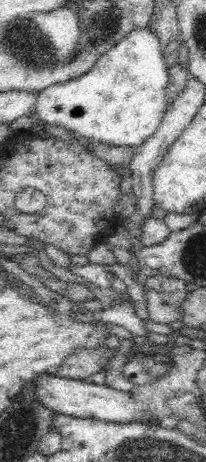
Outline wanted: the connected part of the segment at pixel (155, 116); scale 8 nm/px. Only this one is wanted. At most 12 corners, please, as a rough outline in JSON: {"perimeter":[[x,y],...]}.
{"perimeter":[[131,30],[31,114],[137,147],[166,114],[158,35]]}

